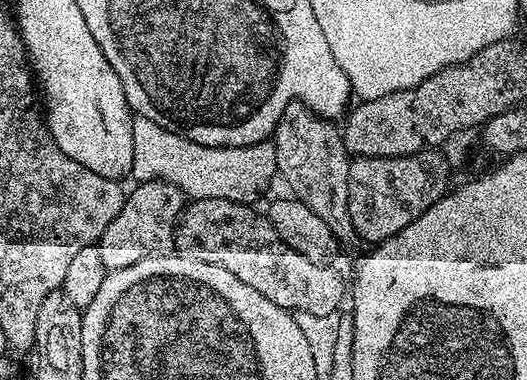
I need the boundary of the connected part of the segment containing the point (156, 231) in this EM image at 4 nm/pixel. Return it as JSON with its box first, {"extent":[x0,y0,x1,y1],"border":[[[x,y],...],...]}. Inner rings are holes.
{"extent":[96,180,186,272],"border":[[[163,180],[143,181],[135,188],[134,192],[126,195],[119,214],[111,218],[111,226],[103,230],[96,243],[103,257],[103,266],[109,272],[135,266],[135,262],[143,262],[143,258],[172,253],[175,248],[173,239],[177,233],[177,222],[185,211],[186,194],[179,186]]]}

